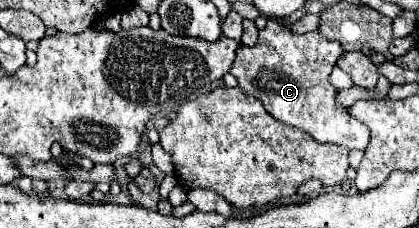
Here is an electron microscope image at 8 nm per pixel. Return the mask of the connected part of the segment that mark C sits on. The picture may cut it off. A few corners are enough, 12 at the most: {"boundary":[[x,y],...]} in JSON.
{"boundary":[[276,21],[232,75],[276,121],[364,149],[328,81],[344,47]]}

